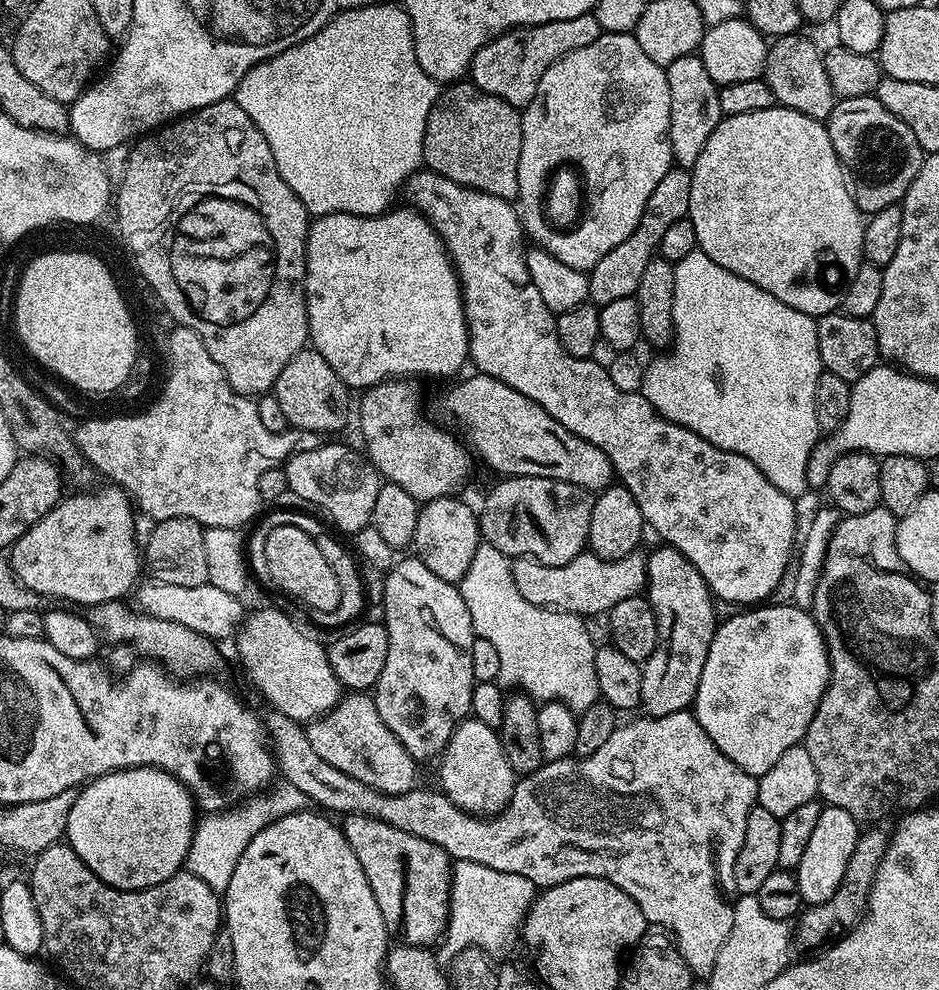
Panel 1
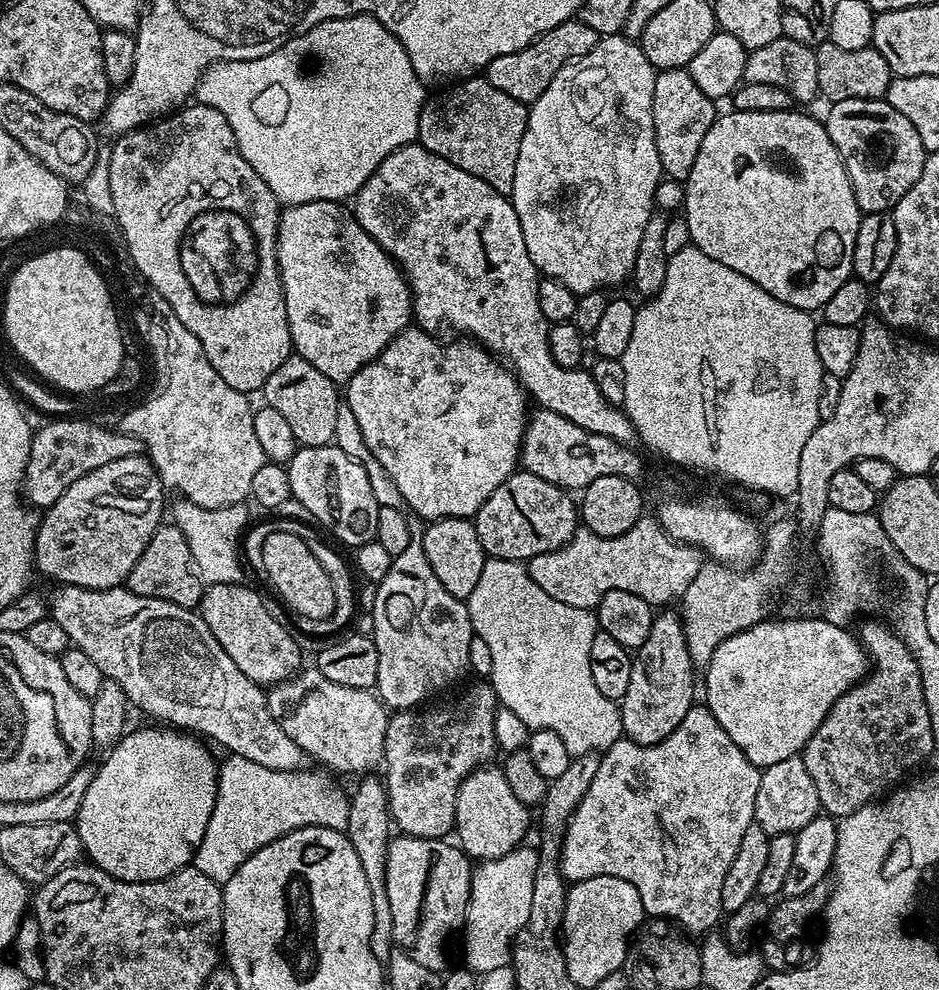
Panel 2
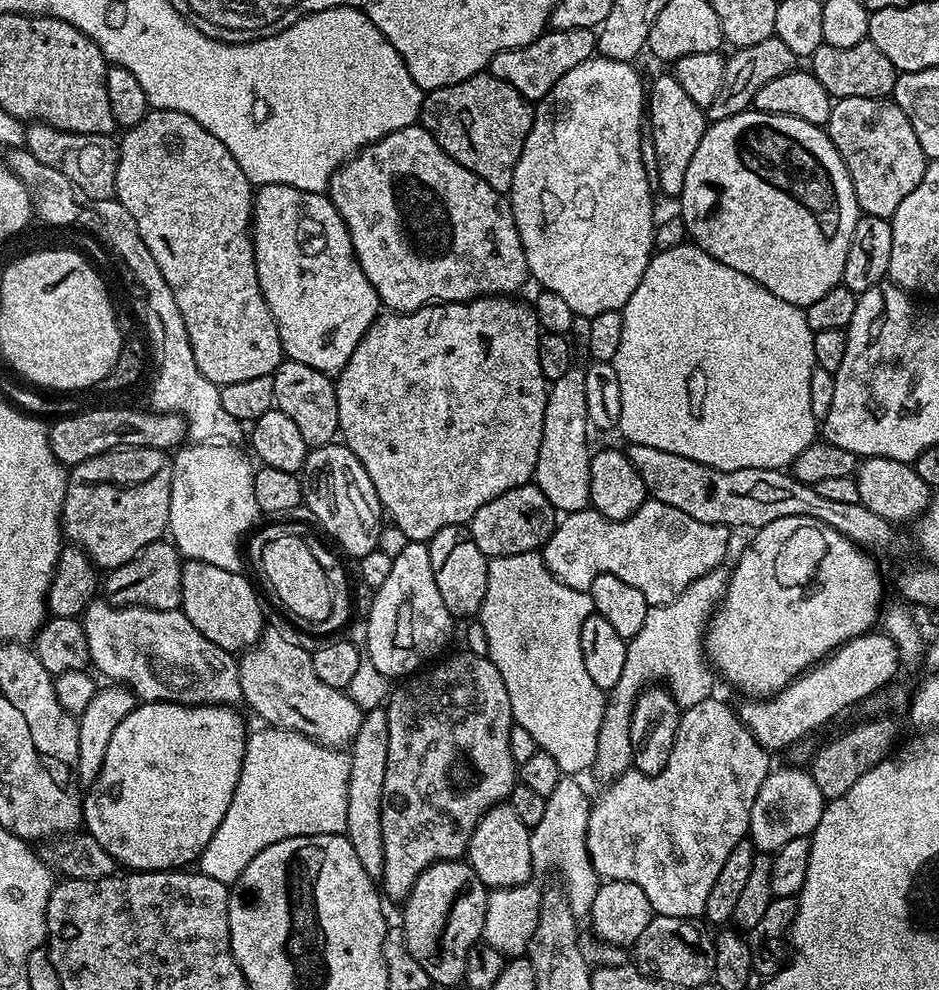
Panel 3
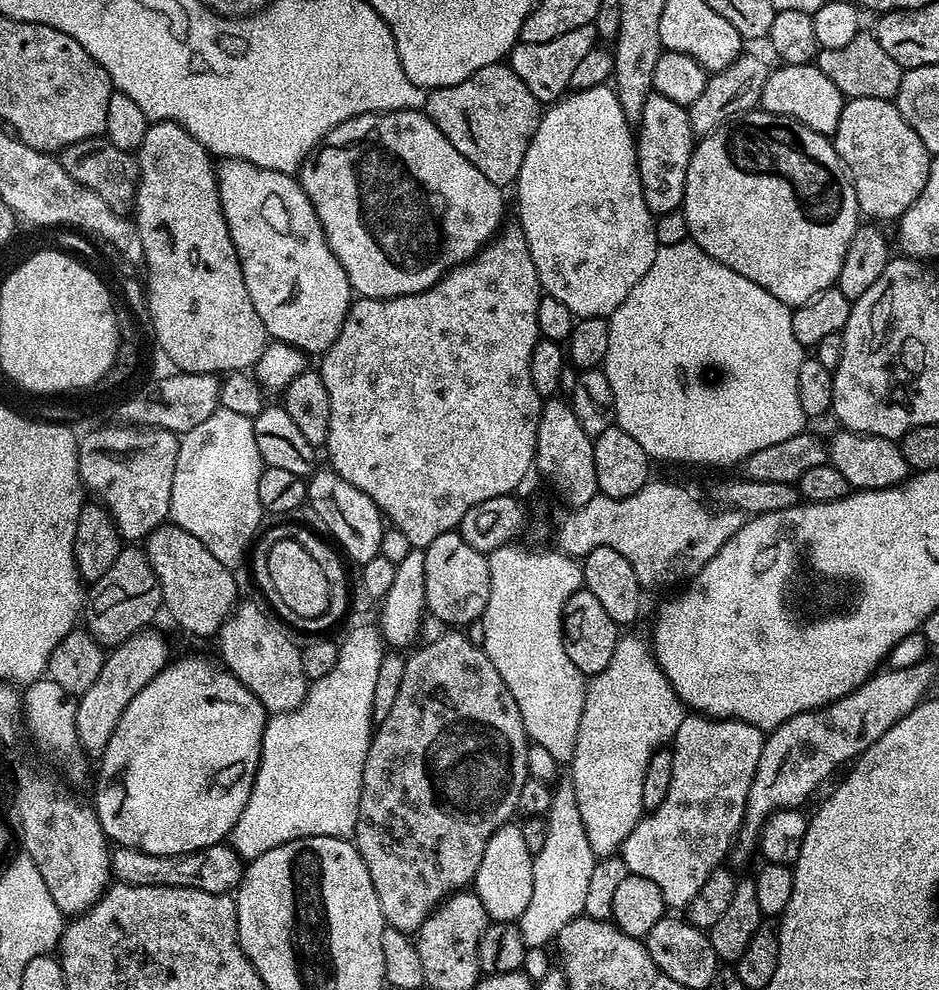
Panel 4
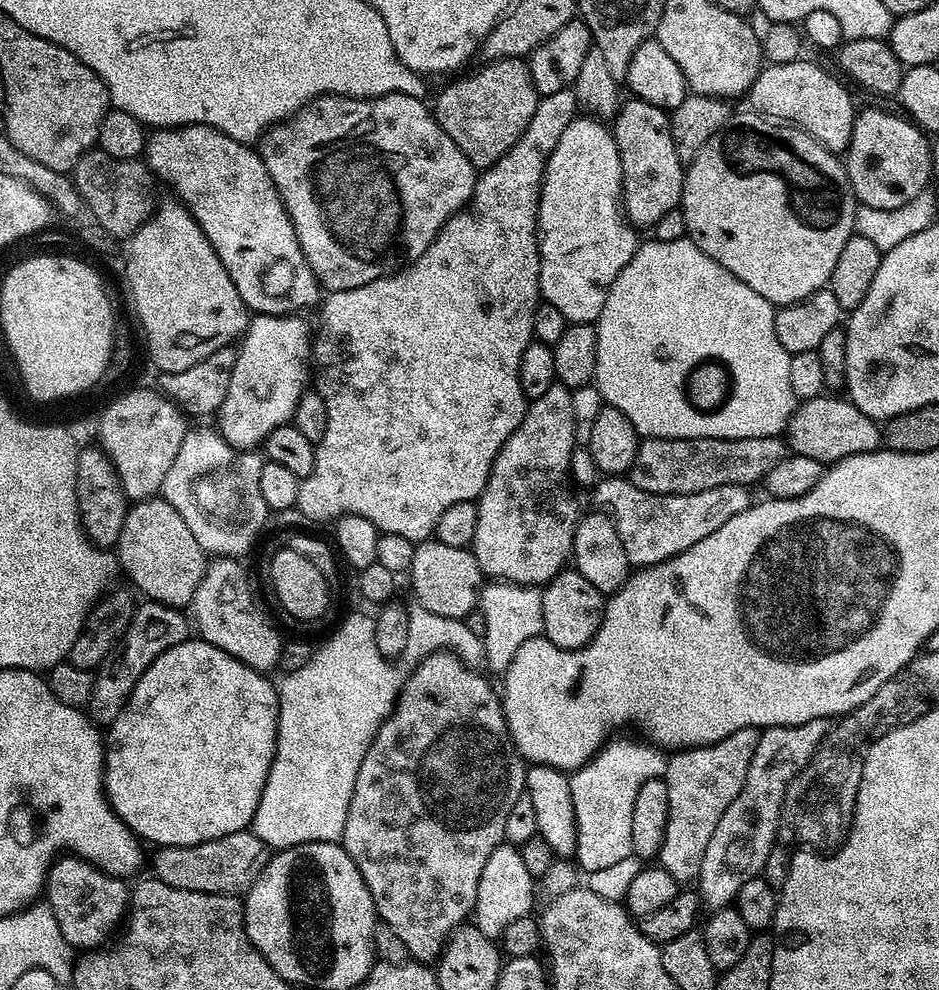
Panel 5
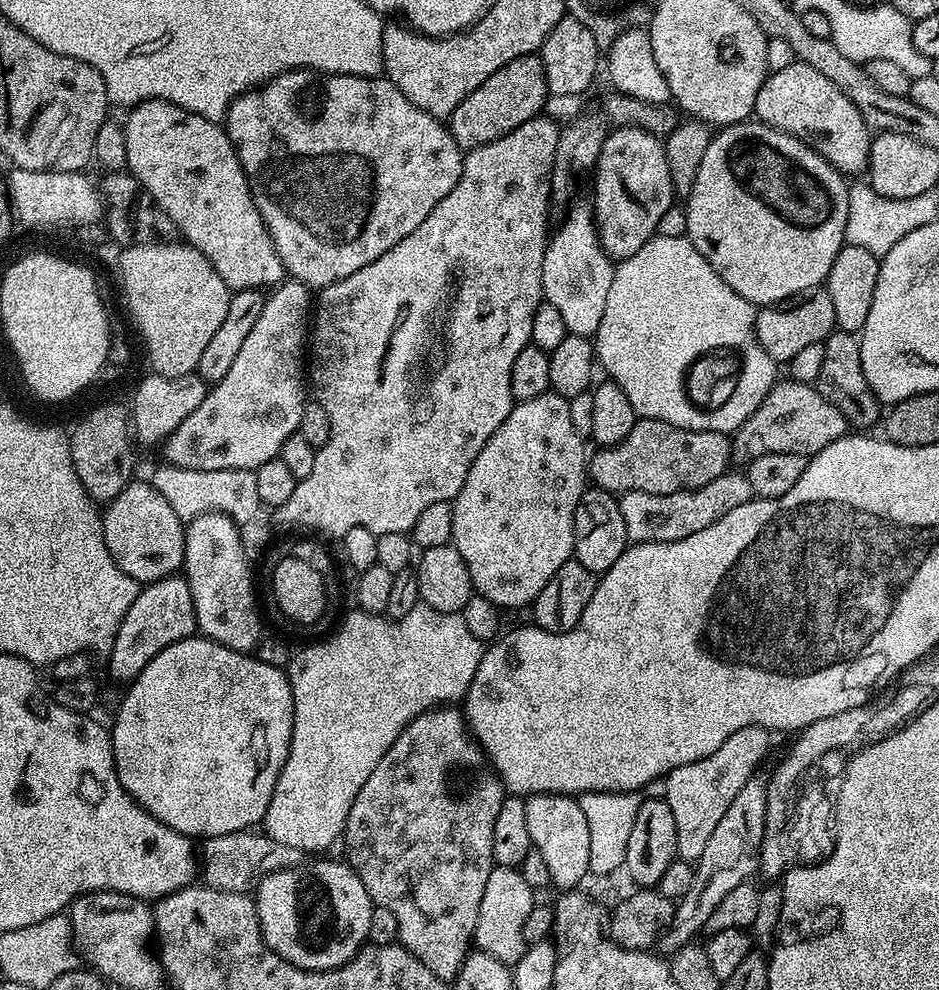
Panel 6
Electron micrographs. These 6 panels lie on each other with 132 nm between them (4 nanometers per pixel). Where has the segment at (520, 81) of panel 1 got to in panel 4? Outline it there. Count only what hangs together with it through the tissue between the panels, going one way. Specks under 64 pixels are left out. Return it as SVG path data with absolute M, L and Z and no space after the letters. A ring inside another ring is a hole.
M590 23L578 26L578 30L566 30L566 34L550 38L550 42L517 42L508 53L506 63L514 70L514 74L518 74L518 78L522 78L526 90L530 90L530 94L534 94L541 105L551 106L569 91L574 70L597 44L596 25Z

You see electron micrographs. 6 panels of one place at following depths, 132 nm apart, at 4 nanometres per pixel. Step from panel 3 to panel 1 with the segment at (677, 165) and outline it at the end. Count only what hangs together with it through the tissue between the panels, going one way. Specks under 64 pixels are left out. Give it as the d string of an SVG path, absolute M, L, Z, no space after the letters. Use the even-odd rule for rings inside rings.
M696 54L678 58L678 62L670 62L666 71L670 82L668 141L672 158L679 167L691 170L698 162L698 154L702 154L702 146L706 146L706 138L710 138L710 134L714 134L720 125L720 88L710 78L710 74L706 74L706 66L702 66Z

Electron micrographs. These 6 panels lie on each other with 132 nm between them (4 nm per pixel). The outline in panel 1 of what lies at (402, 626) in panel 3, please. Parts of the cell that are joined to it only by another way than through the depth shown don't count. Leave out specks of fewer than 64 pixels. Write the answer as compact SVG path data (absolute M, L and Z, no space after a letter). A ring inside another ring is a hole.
M417 556L399 559L387 573L384 606L383 624L388 640L386 666L379 675L373 700L382 722L390 727L413 760L423 762L443 751L457 724L471 713L476 685L472 672L472 646L476 637L473 623L459 587L431 573Z

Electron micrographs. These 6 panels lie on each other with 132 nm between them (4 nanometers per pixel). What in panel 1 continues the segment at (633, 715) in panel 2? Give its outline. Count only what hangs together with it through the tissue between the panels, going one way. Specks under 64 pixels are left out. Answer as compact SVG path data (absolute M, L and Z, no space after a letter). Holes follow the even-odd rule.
M659 546L647 553L646 595L658 622L658 642L654 654L645 660L642 674L640 708L649 717L665 716L691 709L696 703L698 682L706 654L718 627L717 605L708 583L692 563L676 548Z

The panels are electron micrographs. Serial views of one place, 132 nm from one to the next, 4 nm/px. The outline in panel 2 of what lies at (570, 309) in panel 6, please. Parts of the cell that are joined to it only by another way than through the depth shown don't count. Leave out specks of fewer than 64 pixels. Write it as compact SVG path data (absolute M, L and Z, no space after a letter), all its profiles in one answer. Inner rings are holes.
M621 34L618 36L602 36L597 39L594 50L577 60L571 60L542 90L535 102L528 109L528 125L526 134L522 134L522 150L518 150L518 166L514 166L514 186L510 197L514 210L518 214L518 222L522 226L522 238L526 238L526 250L530 254L530 262L534 262L536 271L541 277L557 280L576 293L577 297L587 296L589 292L609 290L615 284L627 281L632 275L634 258L638 258L638 242L642 242L642 230L646 230L646 222L650 222L654 211L653 200L655 190L662 181L658 146L654 142L654 82L657 69L652 67L650 58L640 49L639 43Z

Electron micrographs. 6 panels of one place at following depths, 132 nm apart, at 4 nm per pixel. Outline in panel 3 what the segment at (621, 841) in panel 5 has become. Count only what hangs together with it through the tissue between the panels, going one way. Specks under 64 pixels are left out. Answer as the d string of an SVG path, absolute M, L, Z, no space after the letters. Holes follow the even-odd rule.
M727 567L715 568L710 570L710 574L702 574L702 578L690 582L690 586L686 586L686 590L682 590L674 602L651 605L646 619L642 621L642 630L638 630L638 634L627 641L626 663L622 666L618 686L611 688L610 695L605 699L598 754L592 767L600 777L613 780L631 769L632 747L628 737L628 720L632 717L632 706L637 696L645 688L663 682L682 710L698 706L698 702L713 695L714 669L706 659L704 633L713 612L724 597L724 591L728 589L729 575Z

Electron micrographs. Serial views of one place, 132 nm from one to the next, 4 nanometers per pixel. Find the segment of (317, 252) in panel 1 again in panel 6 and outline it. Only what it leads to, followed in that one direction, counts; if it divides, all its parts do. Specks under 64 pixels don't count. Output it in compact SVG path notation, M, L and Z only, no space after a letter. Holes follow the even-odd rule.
M147 100L135 105L127 113L128 121L122 127L126 134L127 171L143 186L153 202L162 206L176 223L176 231L218 270L218 278L226 282L232 292L244 288L275 289L285 279L284 263L274 250L274 242L258 214L258 206L248 188L236 148L227 132L215 120L207 120L165 100Z

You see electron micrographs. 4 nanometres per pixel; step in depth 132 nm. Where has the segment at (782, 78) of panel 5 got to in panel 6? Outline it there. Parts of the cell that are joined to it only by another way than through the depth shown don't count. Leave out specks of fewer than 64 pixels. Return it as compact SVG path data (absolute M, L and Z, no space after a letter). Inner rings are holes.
M797 62L786 66L786 70L769 72L768 77L764 79L762 90L758 90L754 116L761 124L769 124L779 132L788 132L791 136L797 136L802 143L809 144L819 156L825 156L842 174L867 173L873 133L862 118L862 114L858 114L854 102L850 102L850 98L846 98L846 94L842 94L842 90L838 90L834 82L828 81L823 74L818 74L814 66Z

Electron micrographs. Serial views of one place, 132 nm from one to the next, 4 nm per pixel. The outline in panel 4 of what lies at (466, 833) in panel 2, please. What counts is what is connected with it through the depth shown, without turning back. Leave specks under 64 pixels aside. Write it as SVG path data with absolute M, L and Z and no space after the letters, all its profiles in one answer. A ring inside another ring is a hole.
M509 822L494 830L490 842L486 842L482 862L478 862L478 874L474 881L476 897L480 899L482 906L486 906L489 921L519 921L534 890L533 859L534 854L526 850L526 842L522 838L519 823Z

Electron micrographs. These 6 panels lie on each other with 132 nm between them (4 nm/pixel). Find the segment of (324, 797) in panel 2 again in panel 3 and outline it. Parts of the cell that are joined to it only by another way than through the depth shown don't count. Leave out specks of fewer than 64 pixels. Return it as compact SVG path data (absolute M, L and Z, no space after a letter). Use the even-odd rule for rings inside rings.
M260 726L256 733L248 736L242 758L242 774L238 774L238 786L234 786L234 794L230 798L230 806L226 809L226 818L214 830L214 838L202 850L198 861L199 871L229 886L274 842L282 842L295 836L317 836L318 834L346 833L347 790L350 782L350 762L348 752L338 748L326 748L317 744L300 732Z

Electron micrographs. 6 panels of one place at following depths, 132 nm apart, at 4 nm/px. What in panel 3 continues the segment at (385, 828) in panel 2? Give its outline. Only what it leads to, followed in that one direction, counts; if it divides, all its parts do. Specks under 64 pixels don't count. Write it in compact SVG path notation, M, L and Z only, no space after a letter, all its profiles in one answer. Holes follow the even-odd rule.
M385 707L367 709L359 724L358 734L348 748L350 782L347 790L346 835L362 862L362 870L370 878L384 879L384 855L382 854L382 786L386 783L386 757L389 750L389 718Z

